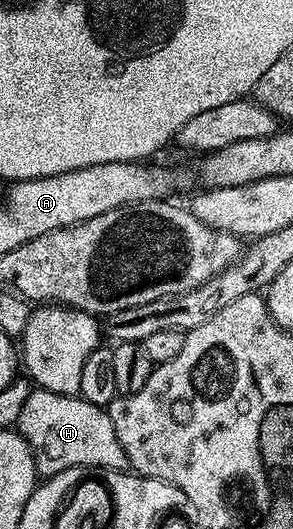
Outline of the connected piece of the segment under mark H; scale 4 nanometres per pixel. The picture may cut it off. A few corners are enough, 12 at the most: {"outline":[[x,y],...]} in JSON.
{"outline":[[33,388],[18,432],[37,475],[129,469],[107,409]]}

